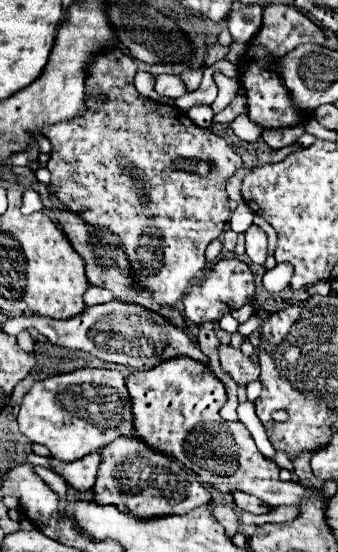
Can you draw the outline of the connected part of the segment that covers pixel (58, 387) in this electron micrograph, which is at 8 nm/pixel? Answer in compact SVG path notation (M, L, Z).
M78 369L38 381L20 403L18 425L32 443L46 445L58 461L76 461L116 437L134 437L132 417L128 419L126 379L120 371Z

